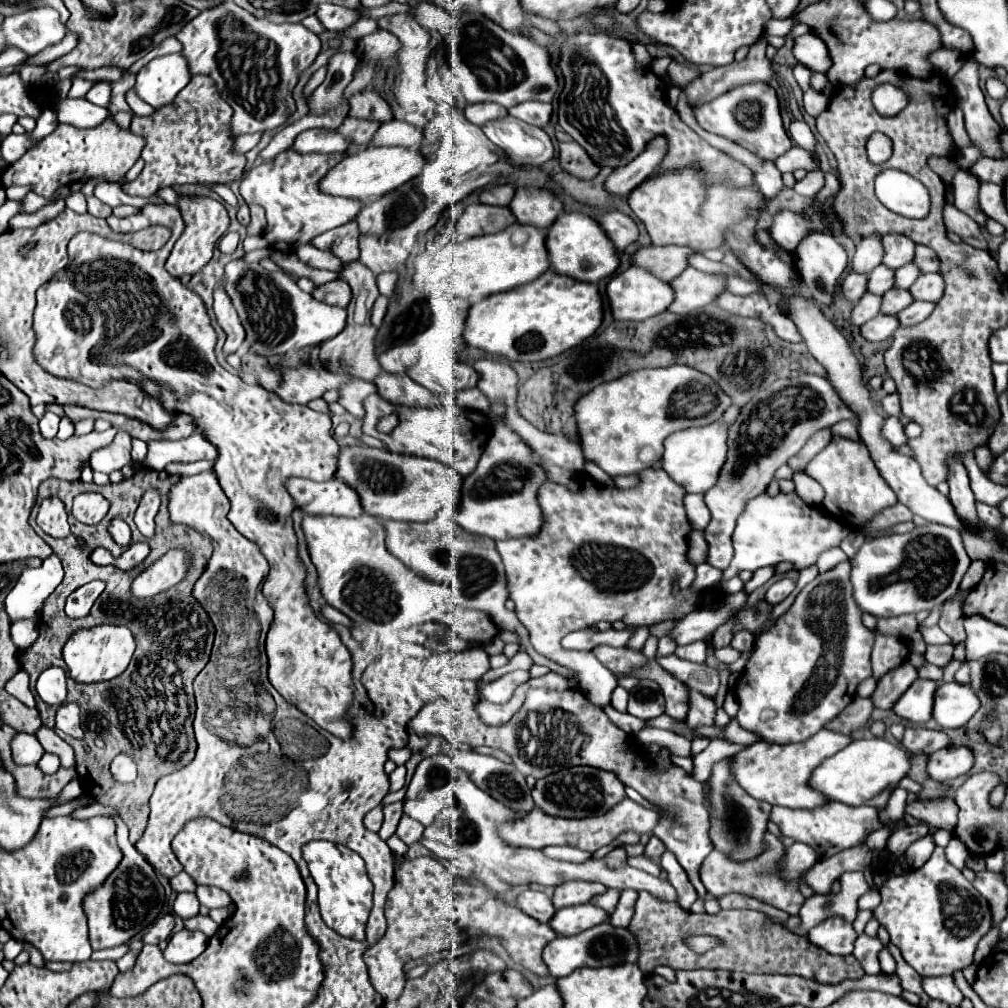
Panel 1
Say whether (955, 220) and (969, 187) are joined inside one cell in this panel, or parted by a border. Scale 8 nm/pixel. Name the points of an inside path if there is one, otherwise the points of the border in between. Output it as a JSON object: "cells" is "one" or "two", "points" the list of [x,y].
{"cells":"two","points":[[954,205],[959,211],[969,215],[975,223],[983,227]]}

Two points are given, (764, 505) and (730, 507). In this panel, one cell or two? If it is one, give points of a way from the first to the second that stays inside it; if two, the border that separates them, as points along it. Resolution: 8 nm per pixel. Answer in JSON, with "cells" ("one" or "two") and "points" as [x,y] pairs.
{"cells":"two","points":[[723,570],[730,567],[734,557],[732,536],[738,518],[743,514],[747,503],[751,499],[766,493]]}

